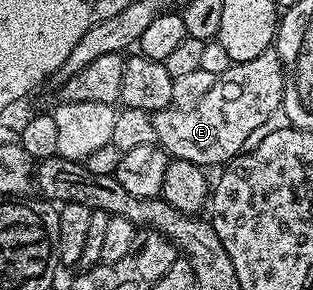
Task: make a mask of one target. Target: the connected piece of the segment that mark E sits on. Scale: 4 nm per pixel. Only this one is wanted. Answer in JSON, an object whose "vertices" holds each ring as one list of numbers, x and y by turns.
{"vertices":[[277,50,260,53,260,57,252,57,252,61,231,63,226,72,215,78,212,89,208,89,196,105,183,108,171,105,163,111,153,112,157,144,171,160,194,162,203,169,225,165,242,154,242,146,252,129,264,125,270,112,281,108,286,86,288,80]]}

